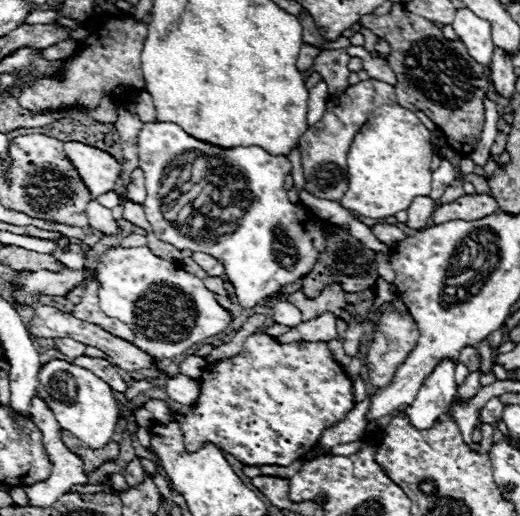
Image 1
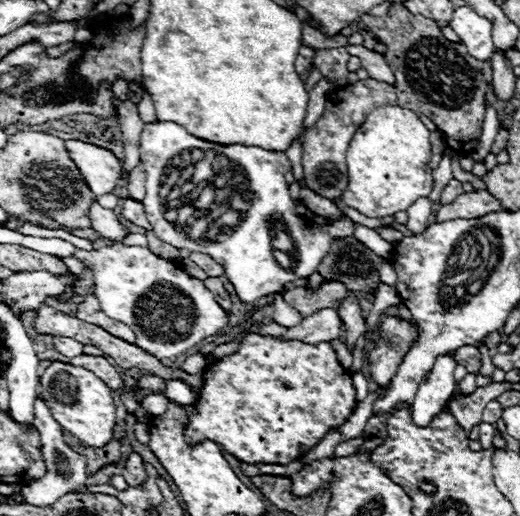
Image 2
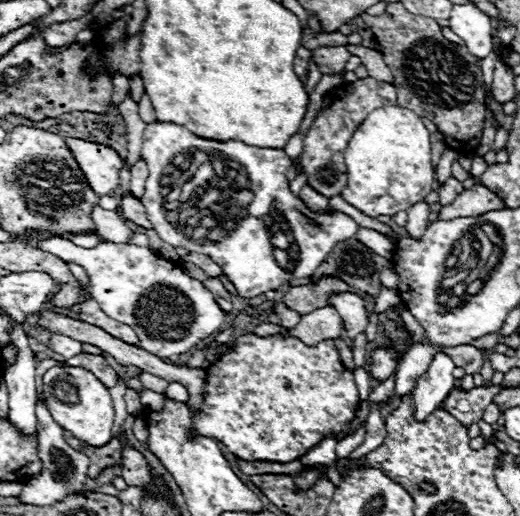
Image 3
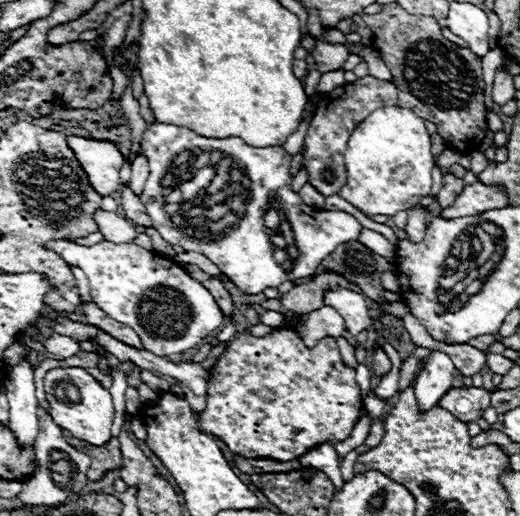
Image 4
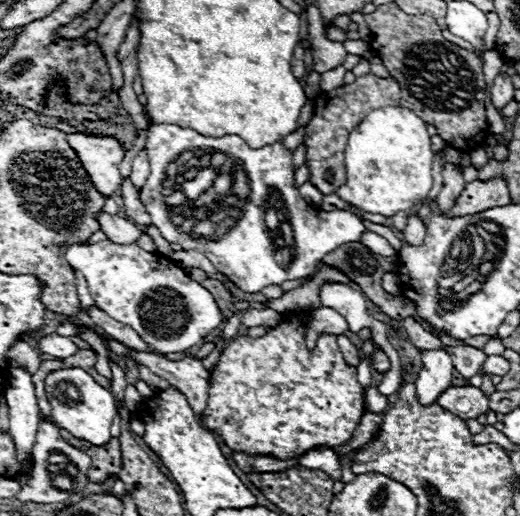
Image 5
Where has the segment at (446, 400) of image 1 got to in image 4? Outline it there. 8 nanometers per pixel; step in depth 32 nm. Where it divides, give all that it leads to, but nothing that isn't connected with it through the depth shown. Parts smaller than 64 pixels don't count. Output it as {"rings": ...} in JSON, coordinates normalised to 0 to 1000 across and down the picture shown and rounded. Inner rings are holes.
{"rings":[[[831,682],[831,690],[819,702],[815,721],[800,733],[796,744],[796,767],[808,798],[819,798],[850,775],[850,767],[869,752],[869,729],[873,705],[862,686]]]}

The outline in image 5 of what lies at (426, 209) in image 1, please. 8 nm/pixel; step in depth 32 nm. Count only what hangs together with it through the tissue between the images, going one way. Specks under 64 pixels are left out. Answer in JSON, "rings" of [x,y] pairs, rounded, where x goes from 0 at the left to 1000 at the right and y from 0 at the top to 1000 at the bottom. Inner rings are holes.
{"rings":[[[792,415],[785,422],[785,438],[777,442],[777,465],[785,465],[788,473],[812,473],[815,450],[819,450],[815,426],[804,422],[804,415]]]}

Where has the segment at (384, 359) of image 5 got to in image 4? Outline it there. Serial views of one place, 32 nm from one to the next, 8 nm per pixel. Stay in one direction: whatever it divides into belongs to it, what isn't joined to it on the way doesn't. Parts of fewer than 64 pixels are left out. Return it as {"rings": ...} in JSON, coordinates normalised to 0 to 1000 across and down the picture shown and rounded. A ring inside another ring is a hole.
{"rings":[[[735,674],[719,678],[719,686],[715,686],[715,705],[712,705],[712,717],[715,717],[723,729],[742,729],[742,725],[754,717],[754,702],[750,702],[746,686],[742,686]]]}

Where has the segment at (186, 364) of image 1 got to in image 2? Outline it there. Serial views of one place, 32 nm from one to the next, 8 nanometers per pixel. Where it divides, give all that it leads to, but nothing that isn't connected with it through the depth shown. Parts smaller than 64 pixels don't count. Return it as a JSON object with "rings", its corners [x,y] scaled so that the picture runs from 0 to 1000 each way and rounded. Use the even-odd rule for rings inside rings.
{"rings":[[[369,686],[350,702],[346,713],[354,721],[362,721],[362,725],[381,725],[381,721],[388,721],[396,713],[396,694],[388,686]]]}

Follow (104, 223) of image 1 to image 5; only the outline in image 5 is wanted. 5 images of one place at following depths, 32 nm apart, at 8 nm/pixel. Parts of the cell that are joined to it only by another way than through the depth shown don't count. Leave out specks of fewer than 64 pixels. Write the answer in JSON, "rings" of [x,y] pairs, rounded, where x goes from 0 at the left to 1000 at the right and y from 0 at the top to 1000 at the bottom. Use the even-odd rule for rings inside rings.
{"rings":[[[188,411],[185,426],[192,434],[192,446],[204,453],[204,461],[223,473],[258,473],[262,461],[273,457],[265,438],[242,422],[231,422],[208,411]]]}

